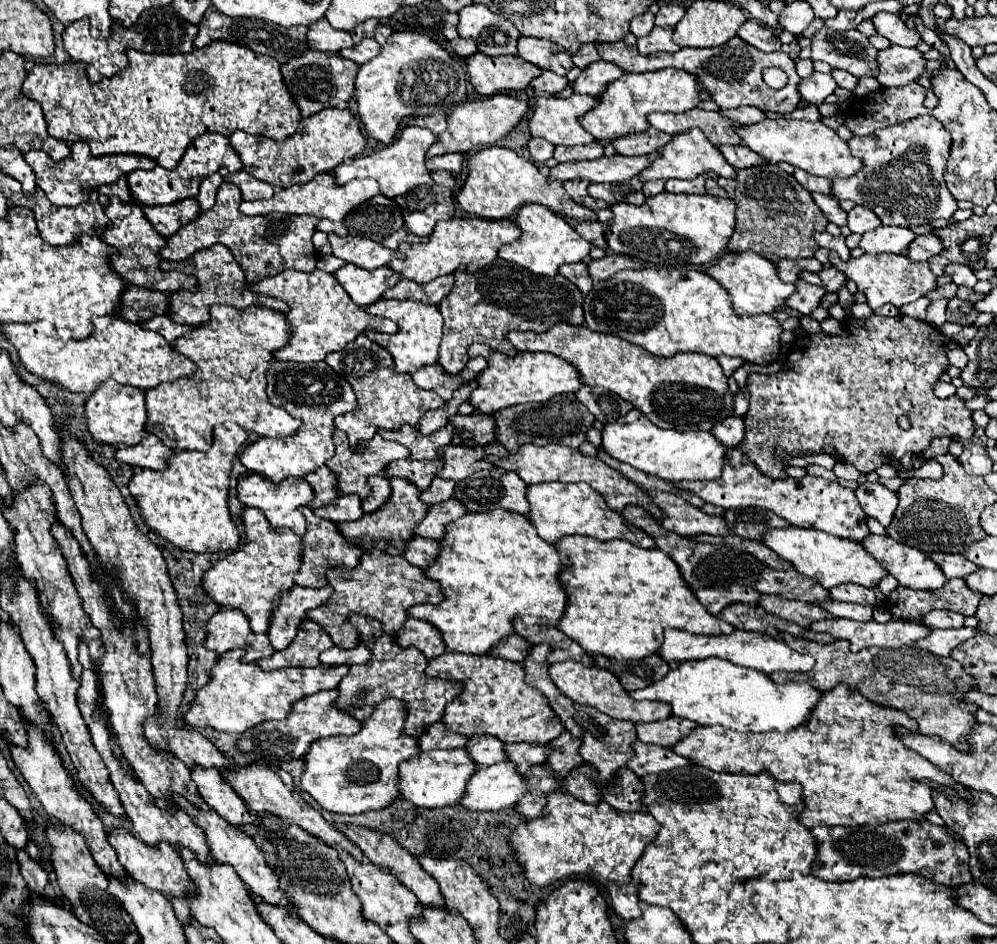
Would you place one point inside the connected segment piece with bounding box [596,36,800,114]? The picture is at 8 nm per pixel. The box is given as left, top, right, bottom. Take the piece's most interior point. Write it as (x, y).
(732, 74)

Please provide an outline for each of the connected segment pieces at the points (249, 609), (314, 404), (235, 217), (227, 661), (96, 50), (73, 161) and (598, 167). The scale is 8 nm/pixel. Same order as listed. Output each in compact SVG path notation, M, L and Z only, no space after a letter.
M256 508L242 510L242 524L246 530L246 542L208 568L200 586L218 606L242 610L252 632L266 632L272 606L282 592L294 586L294 574L300 568L300 536L292 534L292 530L272 530L264 514Z
M272 360L266 370L266 394L270 404L282 406L290 416L302 420L302 426L294 436L288 438L258 438L254 444L248 444L240 452L240 462L256 474L268 476L272 482L282 482L290 476L304 476L326 464L334 454L332 446L332 418L338 414L346 414L356 408L356 396L352 386L344 382L344 378L336 376L334 370L326 362L278 362Z
M224 182L220 190L216 192L216 204L210 210L200 212L196 220L184 224L176 234L172 234L166 246L160 250L160 258L162 260L184 260L184 258L190 258L196 250L202 250L212 244L224 244L232 252L240 268L244 270L246 282L258 282L260 278L278 274L280 270L286 270L286 268L296 268L304 272L312 272L316 268L316 252L312 248L312 234L318 224L318 218L304 218L304 216L290 216L290 214L288 216L286 214L244 216L238 212L238 206L240 206L240 194L236 194L236 186L232 186L230 182Z
M224 652L210 672L210 680L196 690L196 698L190 710L184 714L184 722L194 728L214 728L218 732L242 734L248 726L264 720L280 720L288 716L288 706L296 698L320 690L332 690L340 684L348 666L316 666L316 668L282 668L282 670L260 670L256 664L244 664L232 652Z
M88 20L72 22L62 34L64 50L72 60L80 60L88 66L94 66L102 76L110 78L112 74L124 70L128 66L128 58L124 54L124 40L94 40L88 30Z
M74 142L70 146L70 156L60 160L60 162L52 162L52 158L44 152L44 150L30 150L24 154L24 160L32 166L34 174L36 174L36 184L44 190L46 198L56 204L56 206L78 206L84 200L88 200L88 188L98 188L102 184L110 184L116 182L120 176L130 174L132 170L152 170L156 166L156 162L152 162L152 158L146 156L92 156L90 148L86 142Z
M600 156L596 160L578 160L564 162L550 170L548 180L590 180L594 182L622 182L640 174L640 170L648 168L654 156Z

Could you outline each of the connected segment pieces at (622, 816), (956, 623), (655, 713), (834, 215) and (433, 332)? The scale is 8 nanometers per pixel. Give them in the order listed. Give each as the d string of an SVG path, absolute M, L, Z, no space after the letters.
M550 792L542 818L526 820L514 828L508 846L532 884L544 888L572 874L590 878L608 888L614 912L624 920L632 920L640 916L640 908L630 872L644 852L646 842L656 838L656 830L656 820L650 814L616 812L606 802L584 804L570 794Z
M934 610L922 618L922 624L928 628L960 628L964 626L964 616L950 612L950 610Z
M562 660L556 664L550 664L548 668L550 680L556 684L556 688L568 696L570 700L574 700L576 704L584 704L584 706L592 706L604 714L608 714L610 718L616 720L628 720L628 722L656 722L656 720L664 720L668 718L668 706L664 706L664 702L636 702L628 696L628 692L620 686L620 682L616 682L616 676L610 674L604 668L596 668L596 666L584 666L580 662L574 660Z
M812 194L812 200L816 202L816 206L824 212L824 216L834 222L836 226L846 226L846 212L838 206L838 200L832 196L824 196L824 194Z
M378 300L364 308L368 314L390 318L398 324L396 334L374 334L372 342L380 344L394 358L394 372L414 374L426 364L434 364L438 358L438 344L442 338L442 318L436 306L424 306L420 302L398 302L398 300Z

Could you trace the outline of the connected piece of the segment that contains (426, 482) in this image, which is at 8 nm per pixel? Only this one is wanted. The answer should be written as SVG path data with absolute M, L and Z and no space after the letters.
M396 460L396 462L390 462L382 476L384 478L392 478L392 476L398 476L398 478L406 478L408 482L416 484L416 488L420 490L426 490L432 482L432 478L436 476L436 472L440 470L442 462L440 460Z

